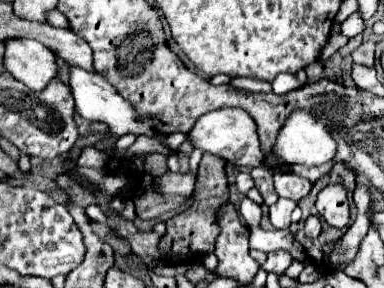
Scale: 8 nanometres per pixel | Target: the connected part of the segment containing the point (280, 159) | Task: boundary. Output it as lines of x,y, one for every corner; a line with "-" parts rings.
293,110
287,116
285,124
281,126
271,152
277,158
277,164
281,164
281,166
291,166
291,164
321,166
321,164
327,164
327,162
331,162
335,158
337,142
333,140
329,128
321,120
317,120
311,112
307,112
307,110

